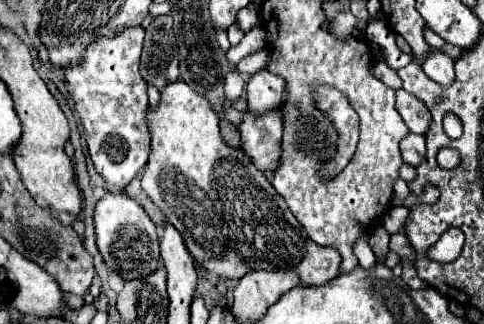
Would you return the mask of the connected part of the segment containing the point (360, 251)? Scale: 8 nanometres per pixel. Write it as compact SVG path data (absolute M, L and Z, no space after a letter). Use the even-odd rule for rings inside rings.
M359 240L359 244L355 244L355 256L359 258L359 264L361 264L365 270L369 270L369 268L373 268L373 266L377 264L377 258L375 258L373 250L369 248L367 240Z

